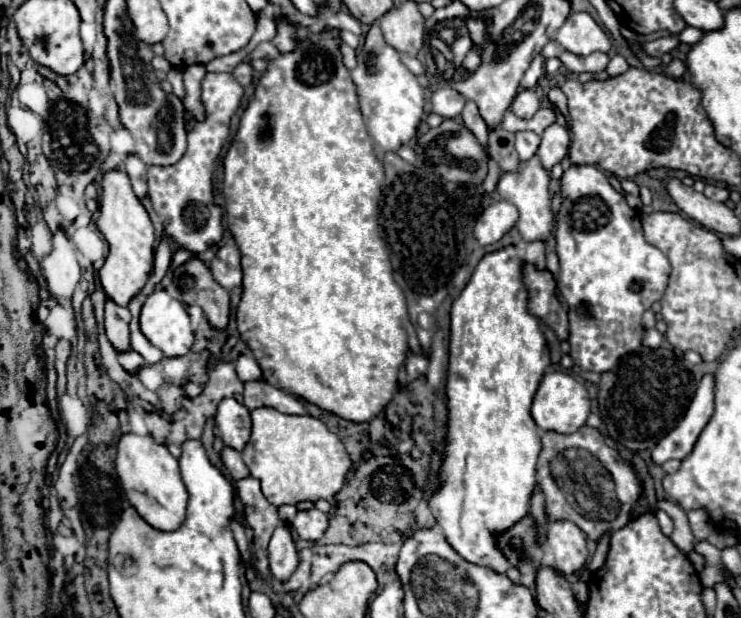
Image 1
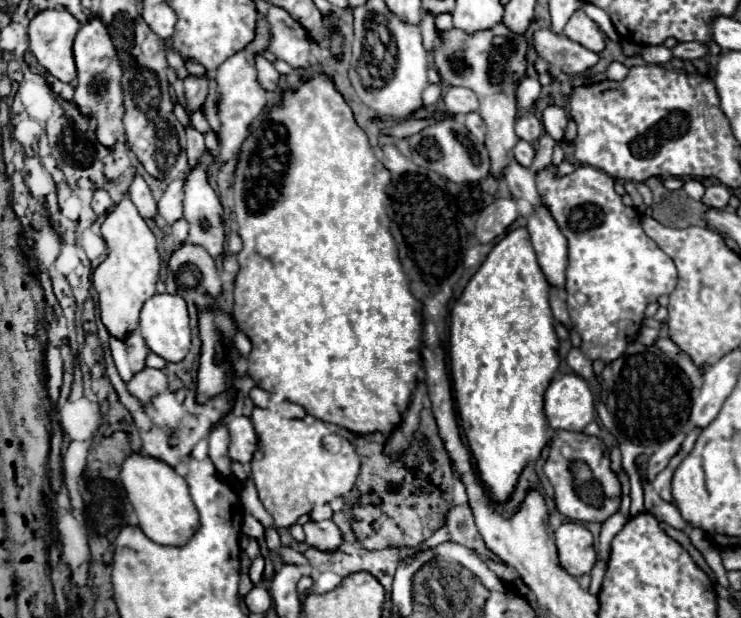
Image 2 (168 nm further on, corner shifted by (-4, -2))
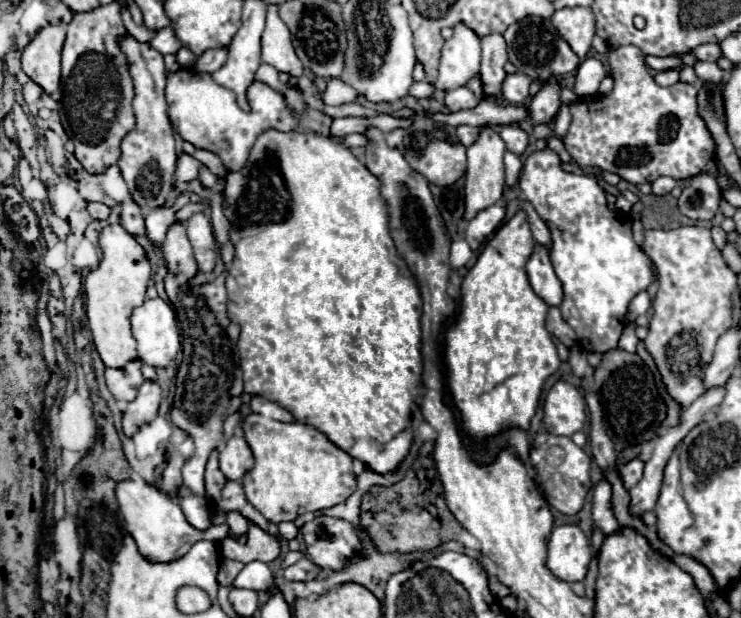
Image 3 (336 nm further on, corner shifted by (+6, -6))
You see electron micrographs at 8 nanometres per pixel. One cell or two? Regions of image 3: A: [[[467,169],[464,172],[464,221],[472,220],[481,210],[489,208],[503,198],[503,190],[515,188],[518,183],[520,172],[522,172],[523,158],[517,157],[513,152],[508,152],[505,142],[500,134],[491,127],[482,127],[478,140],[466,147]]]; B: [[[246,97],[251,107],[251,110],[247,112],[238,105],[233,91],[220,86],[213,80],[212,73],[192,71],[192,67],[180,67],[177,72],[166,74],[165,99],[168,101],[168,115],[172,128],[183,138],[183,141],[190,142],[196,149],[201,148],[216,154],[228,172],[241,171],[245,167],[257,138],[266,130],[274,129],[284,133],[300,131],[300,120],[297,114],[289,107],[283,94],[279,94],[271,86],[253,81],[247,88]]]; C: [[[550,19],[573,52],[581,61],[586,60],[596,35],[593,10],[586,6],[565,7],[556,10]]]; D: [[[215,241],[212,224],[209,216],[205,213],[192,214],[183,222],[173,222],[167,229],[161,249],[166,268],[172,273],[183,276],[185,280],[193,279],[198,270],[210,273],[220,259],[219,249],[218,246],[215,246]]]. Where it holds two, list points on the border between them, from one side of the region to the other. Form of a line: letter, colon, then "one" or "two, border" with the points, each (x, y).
A: two, border (506, 150), (503, 155), (503, 168), (504, 182), (507, 188)
B: one
C: one
D: two, border (186, 221), (186, 234), (198, 269)

